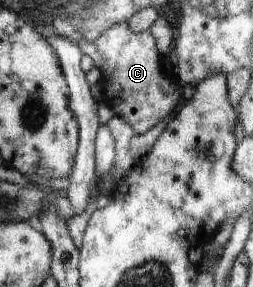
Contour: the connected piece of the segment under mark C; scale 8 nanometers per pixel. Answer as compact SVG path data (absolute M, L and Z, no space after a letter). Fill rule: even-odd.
M121 23L115 27L111 27L109 31L98 36L94 40L101 56L105 60L104 71L99 83L102 84L99 98L99 103L105 103L111 107L115 115L122 116L130 125L133 134L143 134L147 130L151 130L157 122L161 122L165 116L169 116L169 112L175 108L177 100L181 98L181 86L173 80L169 80L163 72L161 72L161 60L155 48L155 40L151 35L151 31L142 33L131 32L127 23Z

